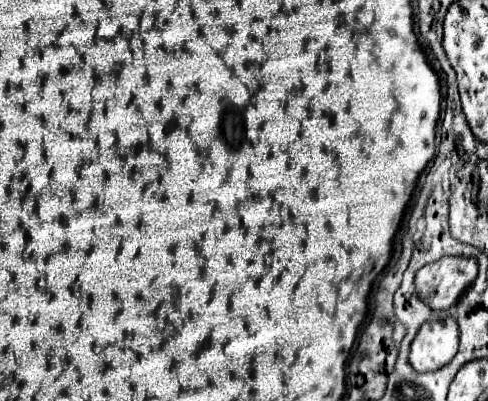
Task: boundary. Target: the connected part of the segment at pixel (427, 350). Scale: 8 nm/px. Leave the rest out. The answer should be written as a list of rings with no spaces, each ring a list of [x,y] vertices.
[[[451,317],[425,323],[411,343],[409,365],[417,373],[431,373],[445,367],[457,353],[457,331],[457,323]]]

